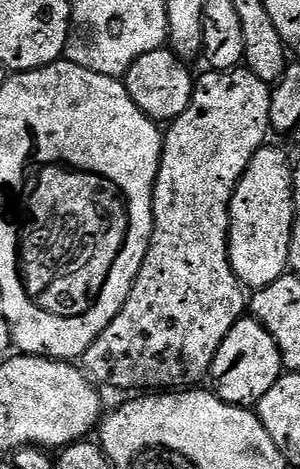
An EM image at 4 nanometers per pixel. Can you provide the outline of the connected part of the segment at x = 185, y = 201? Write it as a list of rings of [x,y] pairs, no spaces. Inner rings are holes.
[[[247,68],[209,69],[207,73],[201,78],[199,75],[195,79],[192,87],[192,99],[186,112],[182,112],[182,116],[178,116],[175,122],[167,127],[166,133],[163,135],[164,151],[160,157],[160,167],[152,193],[152,243],[146,252],[146,260],[138,272],[126,304],[120,309],[118,316],[114,316],[112,323],[97,336],[94,344],[90,344],[90,348],[84,353],[83,369],[86,371],[87,377],[101,387],[117,386],[120,390],[136,390],[132,392],[172,392],[177,388],[195,387],[197,384],[203,383],[200,382],[203,378],[205,381],[209,377],[214,364],[214,356],[218,352],[222,340],[226,340],[230,328],[234,328],[234,324],[239,318],[245,317],[246,294],[244,298],[244,293],[246,290],[235,272],[232,271],[232,261],[228,255],[228,227],[230,225],[232,197],[236,191],[236,186],[242,180],[250,160],[254,160],[254,156],[269,141],[270,100],[272,99],[273,87],[258,76],[254,76],[254,72]]]

